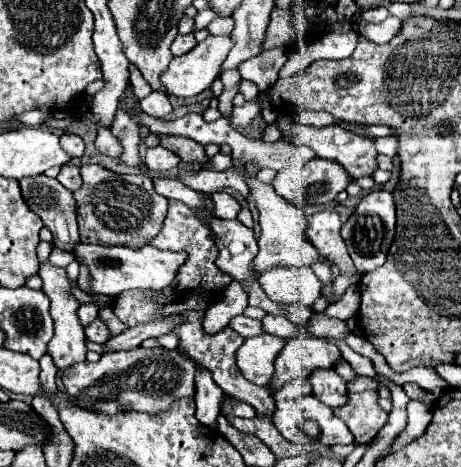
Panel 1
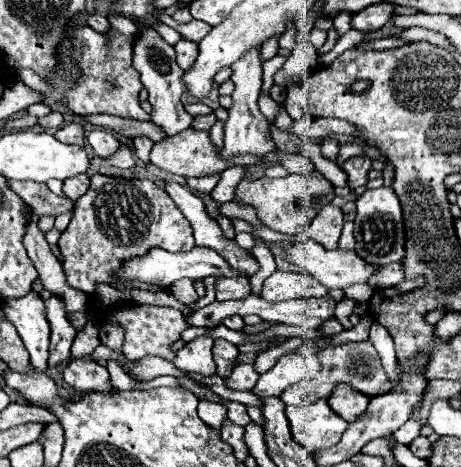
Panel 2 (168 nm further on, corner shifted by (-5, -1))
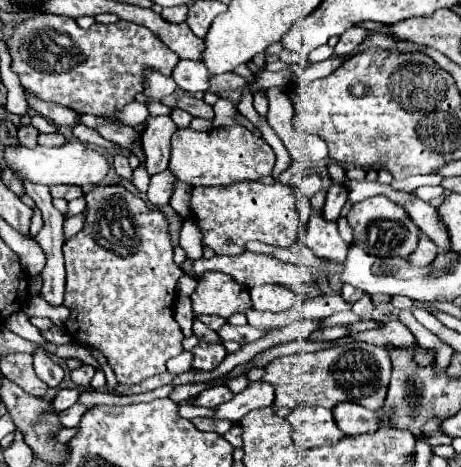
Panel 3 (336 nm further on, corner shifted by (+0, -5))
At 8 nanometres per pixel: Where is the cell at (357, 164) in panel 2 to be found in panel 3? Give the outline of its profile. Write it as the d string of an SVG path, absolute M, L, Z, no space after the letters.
M333 182L329 192L327 192L327 198L325 198L325 206L323 206L323 216L329 220L329 222L335 222L341 214L341 208L345 206L347 202L347 190L343 184L337 184Z

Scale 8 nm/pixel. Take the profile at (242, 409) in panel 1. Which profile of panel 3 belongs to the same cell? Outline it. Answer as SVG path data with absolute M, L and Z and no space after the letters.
M233 424L233 426L231 426L231 430L223 434L223 438L225 438L233 448L239 448L239 446L243 444L243 442L241 442L241 434L243 434L241 426L239 426L239 424Z

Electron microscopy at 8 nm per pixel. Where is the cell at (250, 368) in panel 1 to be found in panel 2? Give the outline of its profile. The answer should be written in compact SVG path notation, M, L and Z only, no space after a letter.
M240 362L236 364L236 368L232 370L232 376L226 380L228 388L232 390L252 390L254 384L258 382L258 372L256 372L256 366L254 364L248 364L248 362Z

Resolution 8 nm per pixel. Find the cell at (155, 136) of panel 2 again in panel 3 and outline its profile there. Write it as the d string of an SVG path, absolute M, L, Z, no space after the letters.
M25 90L25 98L29 108L33 108L39 116L51 120L57 126L75 126L77 124L77 112L71 108L63 108L59 104L53 102L43 102L41 98L35 98L33 94L29 94L29 90Z

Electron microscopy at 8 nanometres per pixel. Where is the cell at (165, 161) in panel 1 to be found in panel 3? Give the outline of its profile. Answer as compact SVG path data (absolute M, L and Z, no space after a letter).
M231 126L229 130L177 130L171 138L171 162L169 170L179 182L189 186L229 186L241 180L261 180L271 176L275 166L275 154L271 146L243 126Z

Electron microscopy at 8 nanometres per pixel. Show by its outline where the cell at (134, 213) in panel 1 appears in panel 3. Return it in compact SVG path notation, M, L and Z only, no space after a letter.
M97 186L91 194L85 196L87 198L87 220L81 232L77 232L71 240L67 240L63 244L63 254L65 254L65 270L67 270L67 284L65 284L65 300L63 306L69 308L69 318L65 322L65 330L69 332L69 336L89 348L99 350L107 364L113 368L117 382L121 384L137 384L149 376L161 374L165 372L165 362L169 358L173 358L175 354L181 352L181 328L173 318L173 302L175 302L175 288L177 288L177 280L183 276L183 272L175 266L173 262L173 246L169 242L169 234L167 234L167 220L159 210L149 208L141 198L133 196L131 192L127 192L123 186Z

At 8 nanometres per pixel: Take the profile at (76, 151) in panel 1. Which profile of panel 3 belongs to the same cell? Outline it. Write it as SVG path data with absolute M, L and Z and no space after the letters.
M55 132L55 134L39 134L37 144L39 146L61 146L61 144L65 144L65 138L59 132Z

